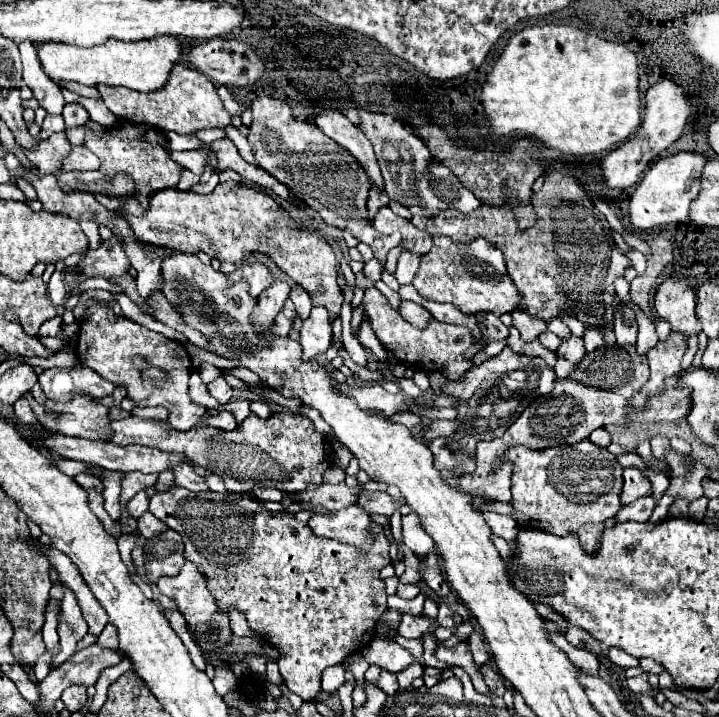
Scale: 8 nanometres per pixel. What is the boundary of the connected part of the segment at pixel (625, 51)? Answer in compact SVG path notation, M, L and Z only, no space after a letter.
M545 24L545 26L529 26L521 32L517 32L515 36L511 36L507 48L503 50L503 54L499 56L499 60L495 62L491 74L485 80L483 86L483 108L485 114L491 122L491 128L497 136L507 136L507 134L519 134L513 138L537 138L541 140L545 146L557 148L561 152L569 152L575 156L583 156L583 154L597 154L603 150L611 150L613 146L625 142L641 124L641 96L639 96L639 68L637 68L637 56L635 52L631 52L627 46L617 44L617 42L609 42L603 38L597 38L581 28L573 28L573 26L565 26L565 24Z

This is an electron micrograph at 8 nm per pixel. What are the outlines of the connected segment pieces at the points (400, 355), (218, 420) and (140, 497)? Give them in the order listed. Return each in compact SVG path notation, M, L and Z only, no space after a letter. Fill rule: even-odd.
M377 288L365 290L363 306L371 320L375 336L379 338L383 348L397 358L399 364L409 364L411 368L425 368L429 372L441 372L449 380L463 380L465 372L473 366L473 358L465 358L467 348L473 348L477 344L481 344L481 348L485 348L489 342L505 340L509 336L507 326L493 312L485 312L483 320L477 322L477 328L481 332L479 338L473 338L473 332L467 326L445 324L435 318L429 318L425 328L417 328L417 326L409 324L407 320L403 320L403 316L391 308L387 298Z
M219 412L217 416L209 416L205 418L203 422L205 426L213 426L213 428L221 428L221 430L233 430L237 428L237 422L235 422L235 416L231 416L231 412Z
M137 492L127 504L127 512L133 516L133 518L139 518L143 512L147 512L147 506L149 506L149 498L145 496L145 492Z

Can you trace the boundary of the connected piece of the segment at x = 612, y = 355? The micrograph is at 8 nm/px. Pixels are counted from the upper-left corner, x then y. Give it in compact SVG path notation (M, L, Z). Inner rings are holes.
M601 346L597 352L587 352L577 364L575 370L569 372L567 380L571 382L581 382L581 384L591 384L607 392L617 392L619 396L633 398L641 386L649 380L649 362L645 354L639 354L635 346Z

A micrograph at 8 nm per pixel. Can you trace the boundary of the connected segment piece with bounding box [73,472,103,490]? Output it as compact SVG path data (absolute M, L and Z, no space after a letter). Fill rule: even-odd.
M83 472L83 474L77 474L73 480L77 480L77 484L81 486L81 488L97 488L97 490L101 490L103 486L101 486L101 482L95 478L95 476L91 476L91 474L87 474L87 472Z

